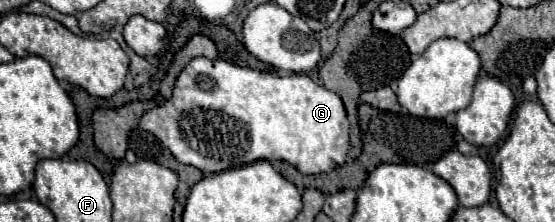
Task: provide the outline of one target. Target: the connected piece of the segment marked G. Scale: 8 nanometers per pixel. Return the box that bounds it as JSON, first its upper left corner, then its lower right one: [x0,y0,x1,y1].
[140,57,350,173]

